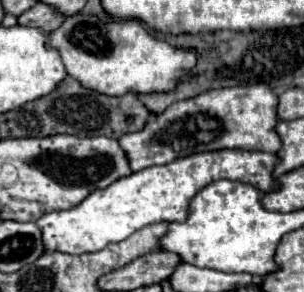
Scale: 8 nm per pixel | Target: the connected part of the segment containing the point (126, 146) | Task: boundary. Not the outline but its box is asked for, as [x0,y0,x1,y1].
[119,83,281,171]

